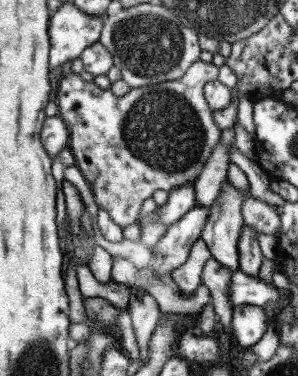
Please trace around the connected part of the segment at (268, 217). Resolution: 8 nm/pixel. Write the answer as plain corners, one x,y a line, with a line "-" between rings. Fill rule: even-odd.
247,198
240,206
240,215
243,223
252,227
258,234
278,237
280,219
272,206
258,199

